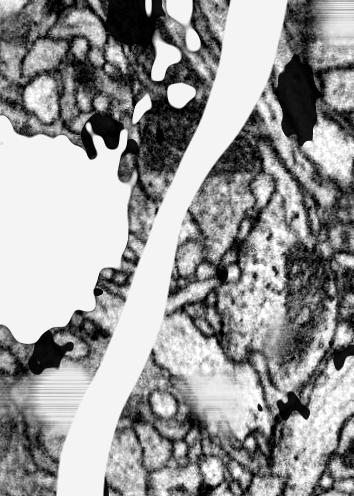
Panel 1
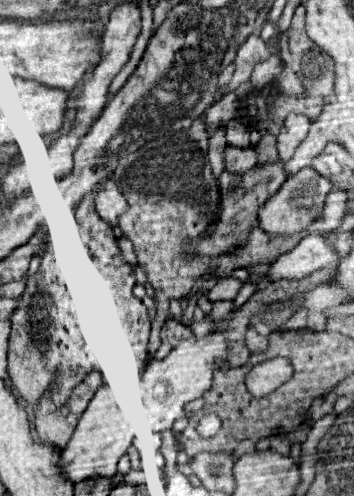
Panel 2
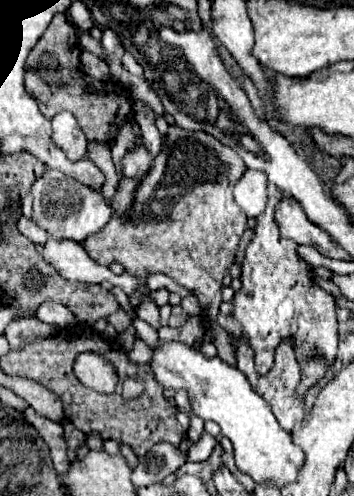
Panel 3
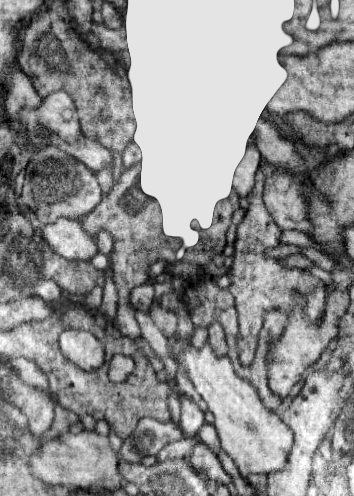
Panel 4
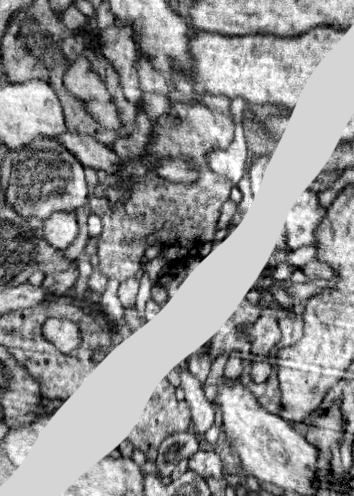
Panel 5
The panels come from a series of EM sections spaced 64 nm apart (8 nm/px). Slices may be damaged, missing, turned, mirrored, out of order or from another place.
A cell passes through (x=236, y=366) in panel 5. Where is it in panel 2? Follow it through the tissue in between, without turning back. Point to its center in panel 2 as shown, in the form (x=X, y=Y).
(x=169, y=196)

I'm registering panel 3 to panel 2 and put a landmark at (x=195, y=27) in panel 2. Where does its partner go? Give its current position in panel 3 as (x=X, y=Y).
(x=165, y=23)

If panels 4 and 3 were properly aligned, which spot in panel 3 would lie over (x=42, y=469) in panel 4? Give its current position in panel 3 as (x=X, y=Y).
(x=56, y=493)

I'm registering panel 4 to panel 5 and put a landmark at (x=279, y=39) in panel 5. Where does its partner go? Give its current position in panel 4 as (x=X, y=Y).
(x=300, y=56)

